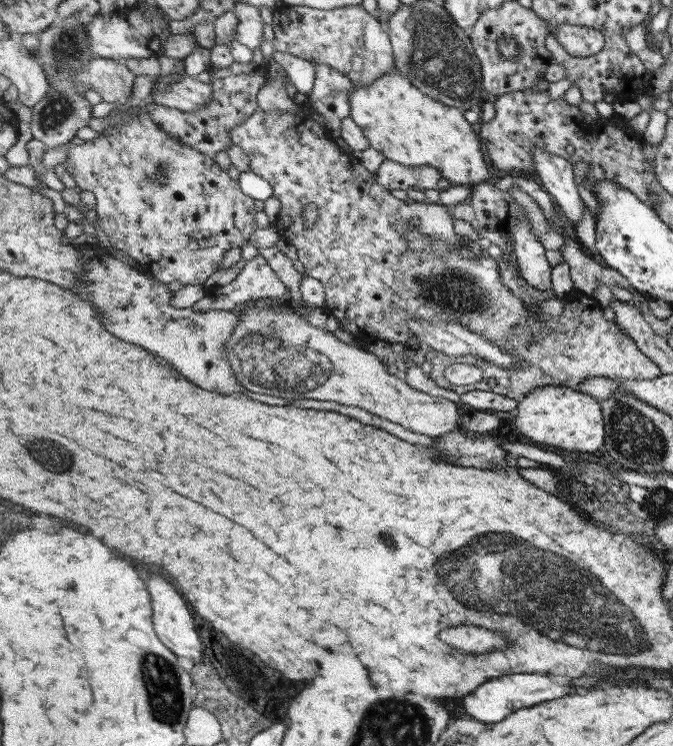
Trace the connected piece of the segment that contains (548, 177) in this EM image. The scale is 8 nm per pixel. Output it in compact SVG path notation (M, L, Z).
M538 147L533 151L538 171L536 177L555 196L562 215L570 219L576 227L580 226L586 205L578 192L574 165L564 156L552 154L549 150Z

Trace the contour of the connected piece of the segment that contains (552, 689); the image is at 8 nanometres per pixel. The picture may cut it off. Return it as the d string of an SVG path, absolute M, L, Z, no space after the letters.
M512 674L512 676L504 676L504 678L496 678L484 686L480 686L480 690L476 690L474 694L470 694L466 698L466 714L469 717L480 719L485 723L500 722L506 720L514 710L526 708L526 706L536 706L548 700L556 700L562 698L566 694L572 694L574 686L572 684L560 684L556 676L542 676L542 674Z

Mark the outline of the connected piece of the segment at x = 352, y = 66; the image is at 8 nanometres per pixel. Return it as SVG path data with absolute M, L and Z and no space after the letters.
M284 3L274 14L273 46L282 52L326 63L349 76L356 84L373 85L375 80L398 70L392 40L386 26L362 6L348 5L334 10Z

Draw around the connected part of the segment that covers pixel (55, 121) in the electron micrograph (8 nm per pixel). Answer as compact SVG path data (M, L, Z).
M79 12L77 16L60 19L40 34L40 60L52 83L52 91L44 101L33 108L32 131L34 138L44 142L48 149L70 144L78 137L82 128L90 127L90 120L94 118L94 104L86 98L85 93L78 91L74 77L90 64L89 60L102 57L93 50L87 31L87 24L91 23L92 19L90 15Z

